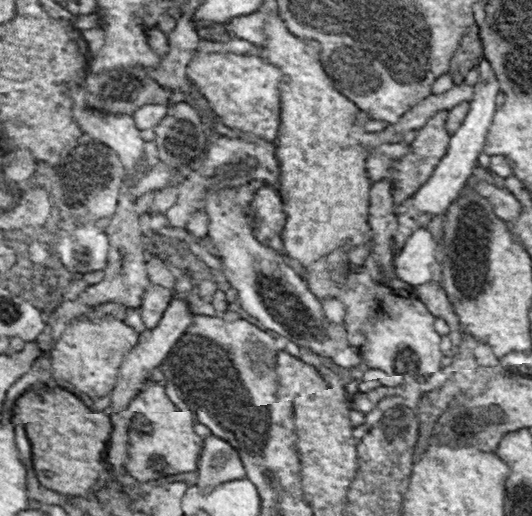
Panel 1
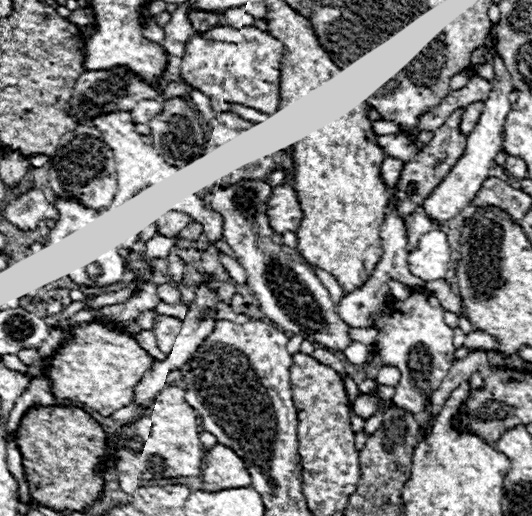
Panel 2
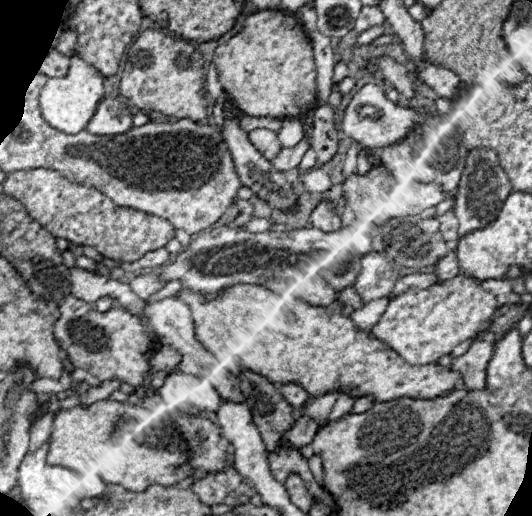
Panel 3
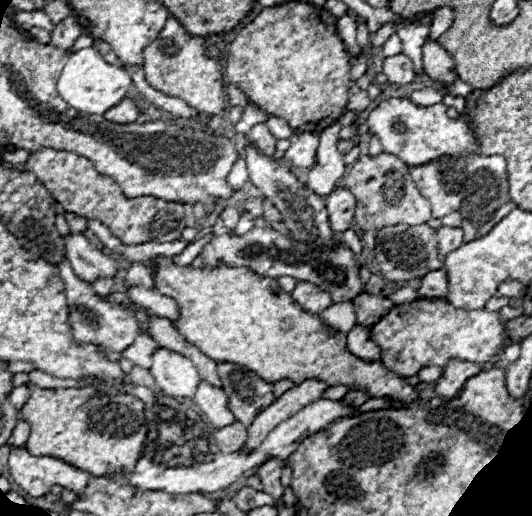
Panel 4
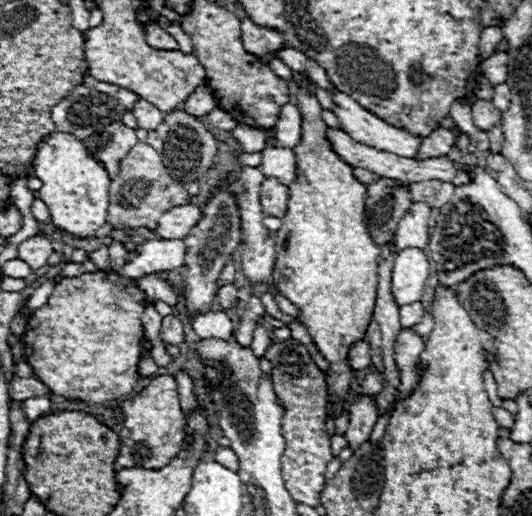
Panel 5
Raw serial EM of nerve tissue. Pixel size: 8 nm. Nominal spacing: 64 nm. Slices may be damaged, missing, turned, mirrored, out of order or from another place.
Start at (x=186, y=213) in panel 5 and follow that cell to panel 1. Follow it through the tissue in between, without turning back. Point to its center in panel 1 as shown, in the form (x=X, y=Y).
(x=199, y=226)

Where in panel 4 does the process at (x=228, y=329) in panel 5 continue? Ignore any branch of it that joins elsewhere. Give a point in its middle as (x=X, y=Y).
(x=237, y=177)

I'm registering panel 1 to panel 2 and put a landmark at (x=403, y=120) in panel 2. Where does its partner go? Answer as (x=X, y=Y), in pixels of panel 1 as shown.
(x=385, y=119)

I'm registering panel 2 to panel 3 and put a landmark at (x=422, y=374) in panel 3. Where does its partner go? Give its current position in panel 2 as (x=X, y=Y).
(x=289, y=40)

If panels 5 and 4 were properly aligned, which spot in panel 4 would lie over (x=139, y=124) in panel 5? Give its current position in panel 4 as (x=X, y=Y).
(x=447, y=224)

